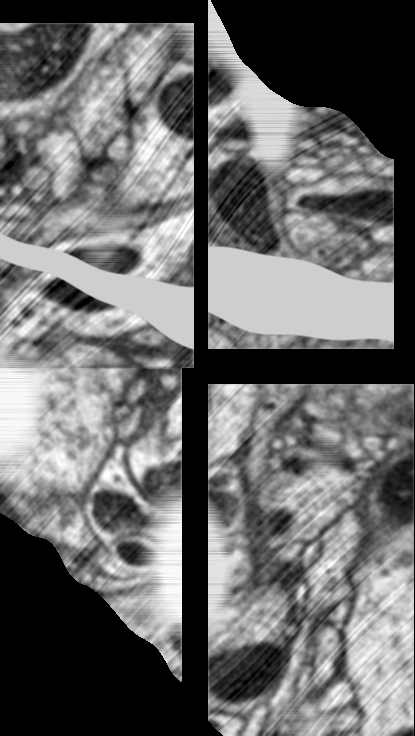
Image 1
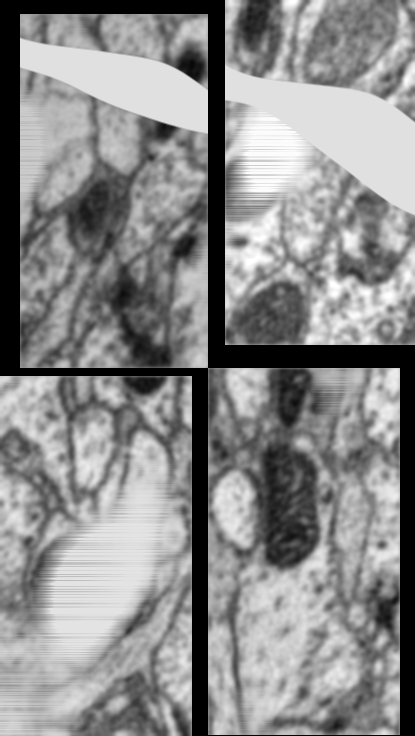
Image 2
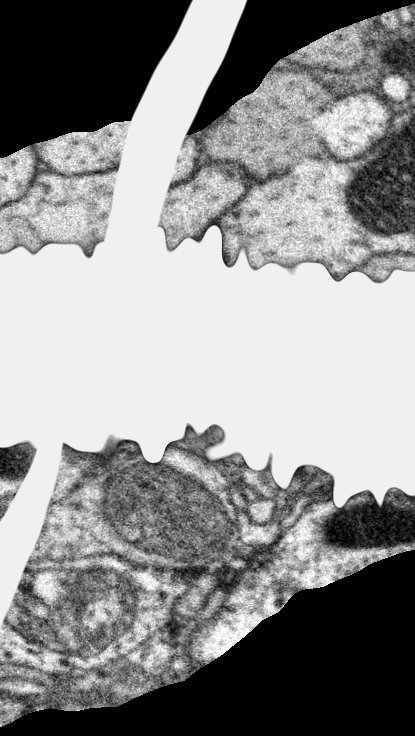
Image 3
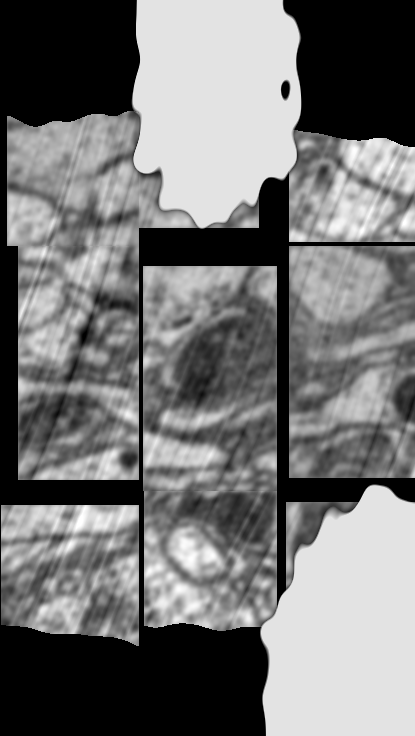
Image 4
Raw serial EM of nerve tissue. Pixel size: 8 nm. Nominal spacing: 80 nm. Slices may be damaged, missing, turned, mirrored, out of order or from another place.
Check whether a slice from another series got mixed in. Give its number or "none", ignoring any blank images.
1

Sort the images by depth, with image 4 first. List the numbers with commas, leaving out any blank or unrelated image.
4, 2, 3

